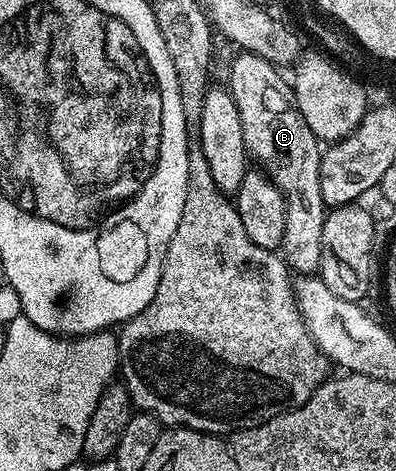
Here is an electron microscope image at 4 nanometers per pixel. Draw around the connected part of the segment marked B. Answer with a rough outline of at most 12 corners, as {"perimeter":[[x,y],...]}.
{"perimeter":[[262,56],[228,72],[249,159],[284,194],[282,257],[312,276],[322,143]]}

